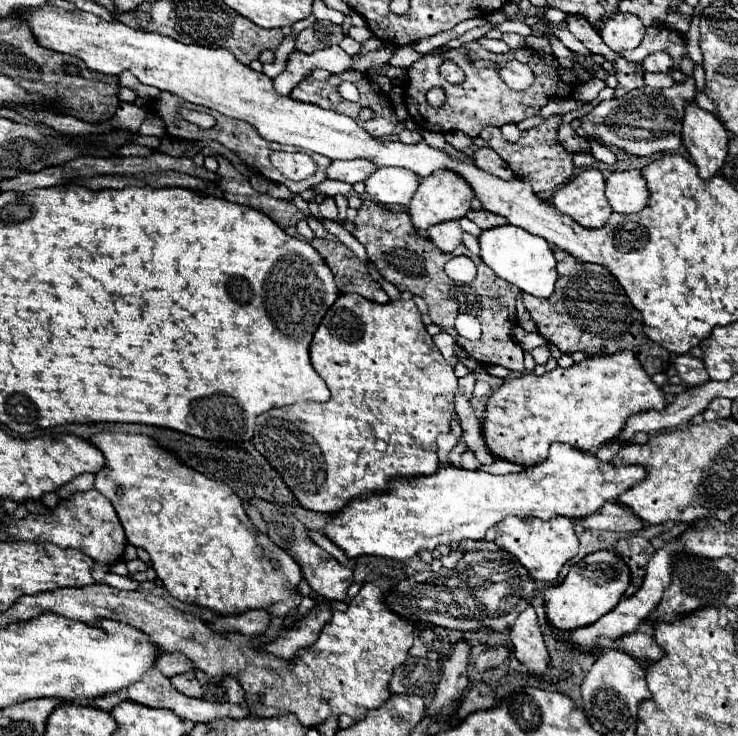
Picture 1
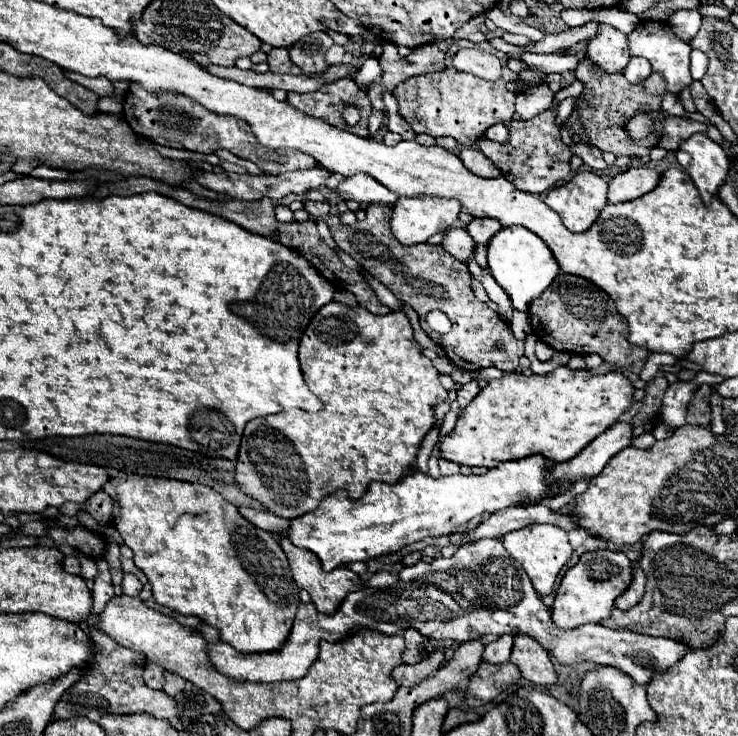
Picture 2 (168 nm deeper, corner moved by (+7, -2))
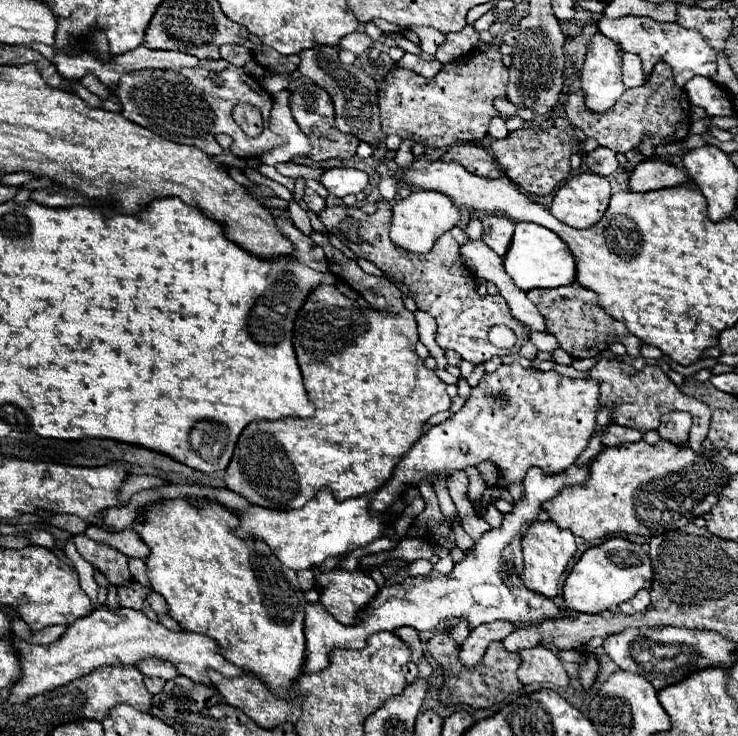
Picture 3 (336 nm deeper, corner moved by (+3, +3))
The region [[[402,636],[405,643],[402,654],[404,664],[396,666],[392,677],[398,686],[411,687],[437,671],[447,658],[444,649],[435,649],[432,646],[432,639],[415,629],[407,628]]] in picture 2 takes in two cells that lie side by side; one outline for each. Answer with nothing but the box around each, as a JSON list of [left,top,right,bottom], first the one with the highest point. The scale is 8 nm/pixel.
[[402,628,436,664],[392,649,446,687]]

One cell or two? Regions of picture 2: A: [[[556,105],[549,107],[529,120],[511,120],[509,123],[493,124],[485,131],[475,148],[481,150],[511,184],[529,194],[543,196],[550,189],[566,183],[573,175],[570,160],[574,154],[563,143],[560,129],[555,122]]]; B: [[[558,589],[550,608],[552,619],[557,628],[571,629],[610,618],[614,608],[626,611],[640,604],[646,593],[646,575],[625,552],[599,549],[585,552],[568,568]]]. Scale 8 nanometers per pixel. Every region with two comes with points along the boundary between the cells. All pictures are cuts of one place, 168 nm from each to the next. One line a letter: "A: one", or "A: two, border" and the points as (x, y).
A: two, border (507, 124), (508, 135), (506, 140), (499, 142), (484, 137)
B: two, border (633, 563), (631, 565), (632, 579), (630, 584), (614, 601), (614, 607)

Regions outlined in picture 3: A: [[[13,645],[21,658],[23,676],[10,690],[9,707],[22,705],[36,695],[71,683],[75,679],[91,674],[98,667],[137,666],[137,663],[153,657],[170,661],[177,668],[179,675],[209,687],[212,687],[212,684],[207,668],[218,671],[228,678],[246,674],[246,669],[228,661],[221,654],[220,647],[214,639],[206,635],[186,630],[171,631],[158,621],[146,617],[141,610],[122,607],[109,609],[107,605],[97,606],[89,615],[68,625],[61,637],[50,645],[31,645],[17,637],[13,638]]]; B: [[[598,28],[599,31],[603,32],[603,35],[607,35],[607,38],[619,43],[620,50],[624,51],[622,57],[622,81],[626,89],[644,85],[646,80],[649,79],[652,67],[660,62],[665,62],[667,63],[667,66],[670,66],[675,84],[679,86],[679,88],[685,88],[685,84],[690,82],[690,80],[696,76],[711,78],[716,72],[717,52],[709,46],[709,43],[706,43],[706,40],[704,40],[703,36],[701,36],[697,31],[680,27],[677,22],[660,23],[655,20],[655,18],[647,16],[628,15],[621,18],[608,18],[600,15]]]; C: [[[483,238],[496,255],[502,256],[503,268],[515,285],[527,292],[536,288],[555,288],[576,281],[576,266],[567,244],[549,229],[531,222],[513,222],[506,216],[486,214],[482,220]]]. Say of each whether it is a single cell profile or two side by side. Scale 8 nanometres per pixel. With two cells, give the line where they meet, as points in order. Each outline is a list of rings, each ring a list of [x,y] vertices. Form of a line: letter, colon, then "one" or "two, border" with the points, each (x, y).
A: one
B: two, border (624, 52), (634, 52), (642, 63), (642, 69), (648, 76)
C: two, border (516, 222), (508, 246), (502, 256)

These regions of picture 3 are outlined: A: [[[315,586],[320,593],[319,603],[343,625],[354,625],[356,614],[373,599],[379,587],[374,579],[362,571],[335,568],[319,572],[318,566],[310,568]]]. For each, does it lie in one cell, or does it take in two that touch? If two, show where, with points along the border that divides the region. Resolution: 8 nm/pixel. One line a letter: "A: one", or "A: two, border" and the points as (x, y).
A: one

